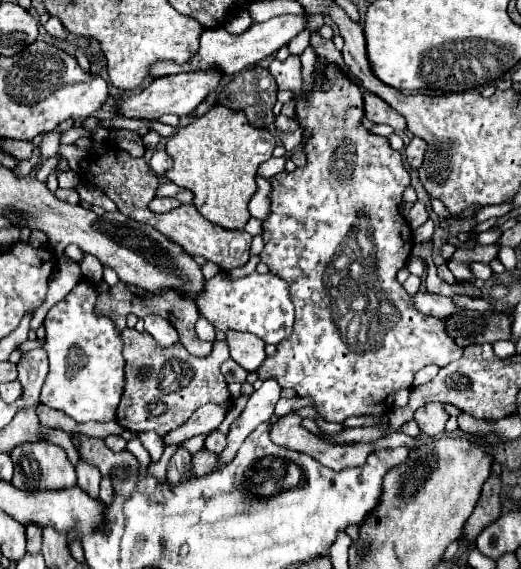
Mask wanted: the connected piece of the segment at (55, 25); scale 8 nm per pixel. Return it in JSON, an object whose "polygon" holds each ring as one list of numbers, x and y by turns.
{"polygon":[[52,16,52,18,44,24,44,28,46,28,48,34,52,34,52,36,56,36,56,38,64,38,64,36,66,36,64,26,62,26,62,22,60,22,56,16]]}

